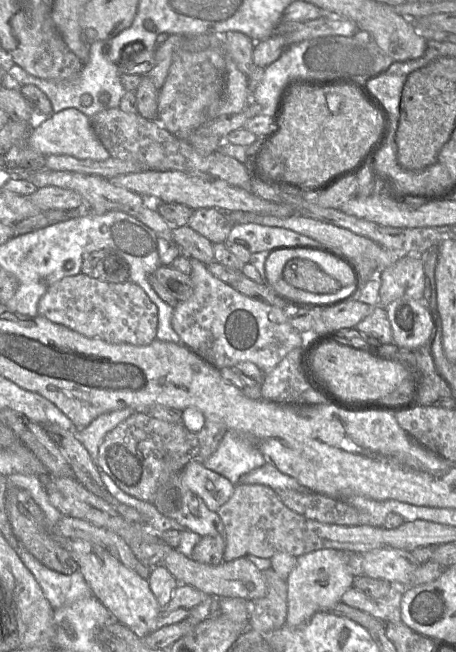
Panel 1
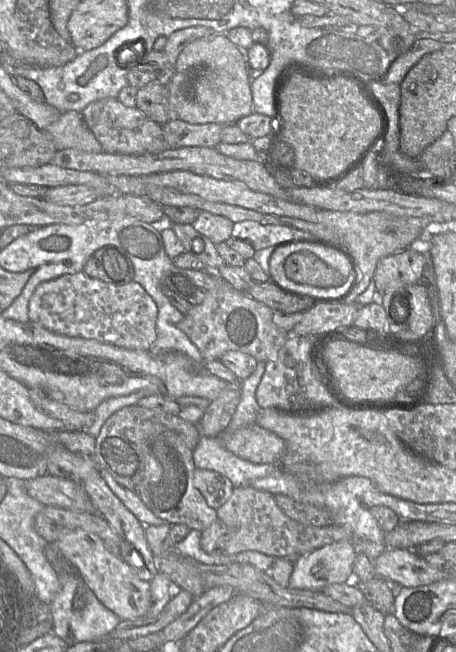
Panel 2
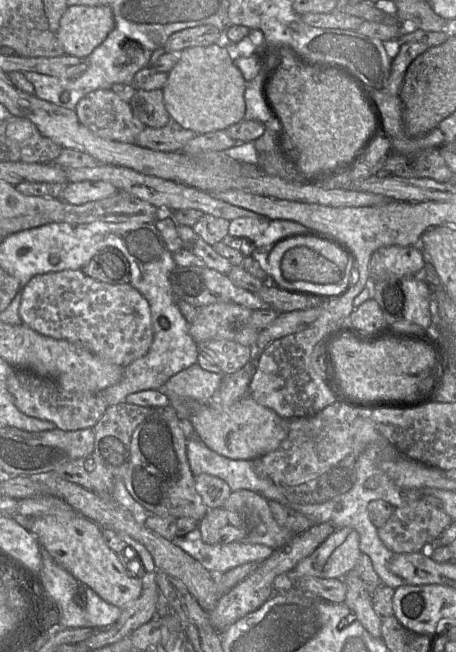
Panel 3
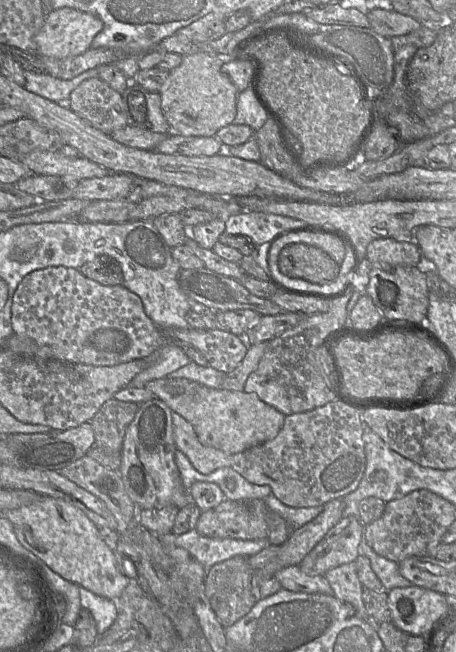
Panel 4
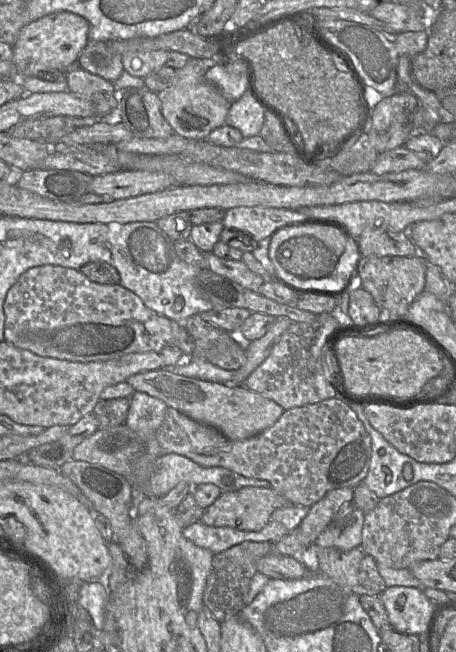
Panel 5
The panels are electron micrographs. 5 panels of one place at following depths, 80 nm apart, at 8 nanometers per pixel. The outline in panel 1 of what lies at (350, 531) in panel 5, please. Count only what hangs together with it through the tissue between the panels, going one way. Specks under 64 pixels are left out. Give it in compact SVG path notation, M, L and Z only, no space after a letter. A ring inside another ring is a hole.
M321 549L297 557L295 567L287 578L288 613L286 625L296 627L307 622L315 613L329 611L341 601L342 595L352 587L353 576L348 565L350 552Z

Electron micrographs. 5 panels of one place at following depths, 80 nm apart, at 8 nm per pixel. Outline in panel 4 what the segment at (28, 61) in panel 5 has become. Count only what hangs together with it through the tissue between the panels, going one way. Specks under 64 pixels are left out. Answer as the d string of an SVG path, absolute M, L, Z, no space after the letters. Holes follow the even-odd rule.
M70 7L52 10L47 13L43 27L34 37L37 53L59 59L78 56L91 47L94 37L102 29L102 20L93 14Z

